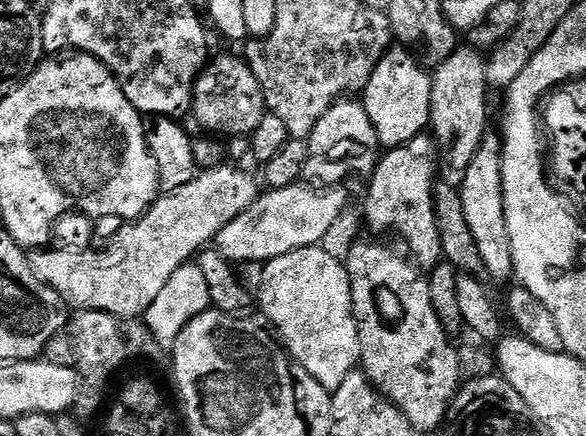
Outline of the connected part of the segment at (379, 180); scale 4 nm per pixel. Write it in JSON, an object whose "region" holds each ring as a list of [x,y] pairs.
{"region":[[[423,135],[395,149],[387,149],[378,158],[378,166],[368,178],[366,225],[371,234],[395,233],[410,244],[408,253],[419,269],[429,271],[444,259],[440,247],[440,227],[436,227],[434,186],[439,176],[440,154],[430,135]]]}

